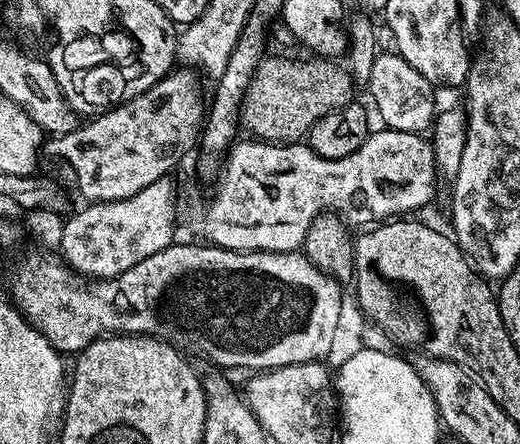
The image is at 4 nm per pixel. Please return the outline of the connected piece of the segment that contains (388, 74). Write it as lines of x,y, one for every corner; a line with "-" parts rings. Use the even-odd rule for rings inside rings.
380,51
373,59
373,71
369,71
369,79
365,86
366,92
371,92
371,101
379,112
384,126
397,131
426,134
432,128
437,114
435,107
436,86
431,84
417,67
409,67
409,63
398,52

